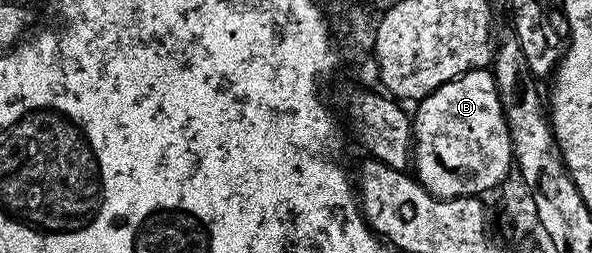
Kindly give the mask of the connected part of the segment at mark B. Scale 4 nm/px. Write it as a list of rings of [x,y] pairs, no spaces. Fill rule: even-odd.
[[[490,69],[465,72],[418,99],[416,106],[413,174],[430,194],[438,198],[474,198],[507,182],[515,153]]]

